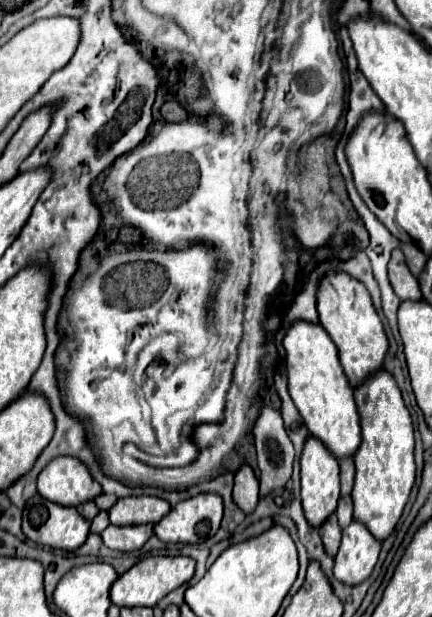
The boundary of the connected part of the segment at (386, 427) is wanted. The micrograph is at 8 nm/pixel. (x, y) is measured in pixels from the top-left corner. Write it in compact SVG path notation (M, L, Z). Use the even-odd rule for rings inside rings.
M378 370L374 378L368 378L368 382L364 382L364 386L356 386L354 400L358 406L362 428L362 442L356 454L352 456L356 464L356 478L352 490L354 518L366 524L366 528L378 540L384 540L402 516L410 490L414 486L416 464L412 418L404 406L394 376L386 370Z

